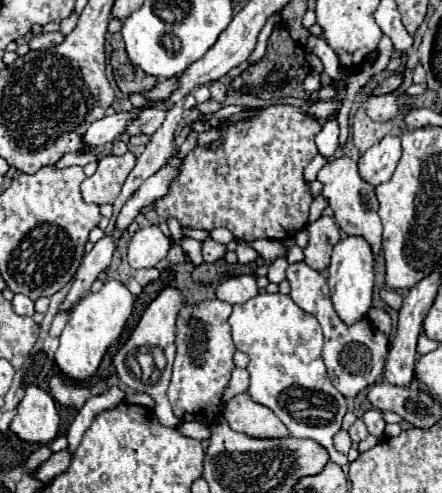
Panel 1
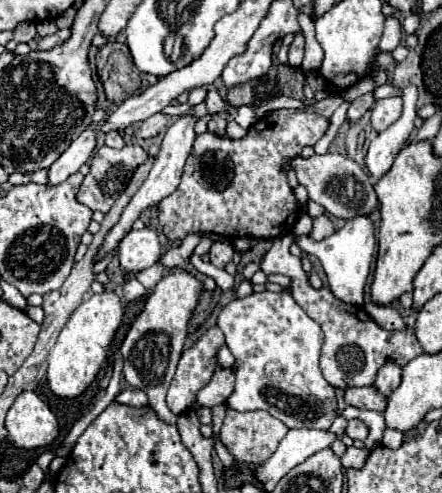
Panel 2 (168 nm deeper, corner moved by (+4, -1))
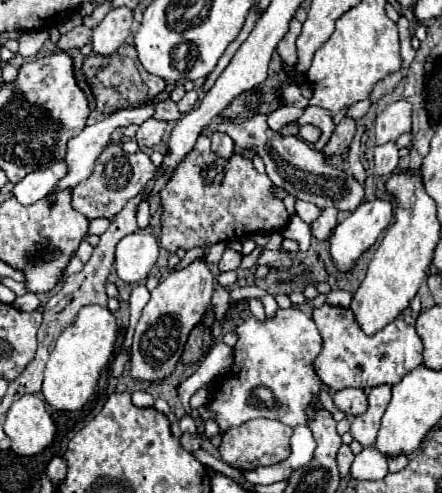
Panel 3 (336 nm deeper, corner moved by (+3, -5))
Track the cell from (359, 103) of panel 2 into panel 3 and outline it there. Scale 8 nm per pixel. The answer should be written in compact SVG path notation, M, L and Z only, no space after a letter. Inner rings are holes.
M344 117L344 119L336 125L336 129L334 129L334 133L332 133L332 137L330 137L330 141L324 145L324 149L322 149L324 157L328 159L328 157L332 157L332 155L342 155L344 149L350 145L354 133L356 133L356 123L354 123L354 119Z

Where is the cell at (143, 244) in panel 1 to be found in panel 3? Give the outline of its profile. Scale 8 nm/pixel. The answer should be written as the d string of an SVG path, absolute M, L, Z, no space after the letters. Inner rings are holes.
M148 231L126 235L116 245L116 271L126 283L138 283L148 277L158 259L158 241Z

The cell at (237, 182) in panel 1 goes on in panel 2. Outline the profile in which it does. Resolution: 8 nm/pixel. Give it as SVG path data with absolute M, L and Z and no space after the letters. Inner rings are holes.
M281 109L271 113L265 123L261 131L253 125L243 139L213 133L197 135L179 189L157 205L159 223L167 239L185 239L197 231L217 233L227 239L275 239L293 227L297 213L287 209L287 199L297 197L289 187L285 165L303 147L315 145L325 135L329 121L313 109Z

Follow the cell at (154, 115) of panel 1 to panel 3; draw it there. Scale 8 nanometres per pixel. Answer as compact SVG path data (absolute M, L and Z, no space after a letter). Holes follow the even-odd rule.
M158 119L144 121L136 133L138 145L140 147L156 147L164 137L164 129L166 129L166 121L158 121Z

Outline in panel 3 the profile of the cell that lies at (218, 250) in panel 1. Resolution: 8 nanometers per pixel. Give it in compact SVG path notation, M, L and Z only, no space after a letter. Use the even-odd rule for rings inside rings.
M228 249L228 251L222 255L218 267L220 267L220 271L232 271L232 269L238 269L238 267L240 267L240 261L242 261L242 253Z

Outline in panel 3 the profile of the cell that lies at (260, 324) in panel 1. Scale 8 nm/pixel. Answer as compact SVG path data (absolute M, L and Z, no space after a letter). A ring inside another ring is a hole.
M292 307L278 309L274 319L244 319L244 323L236 327L236 333L240 337L234 347L232 371L216 389L212 401L198 407L202 421L214 419L220 427L220 435L256 417L278 419L290 427L306 425L308 417L304 407L314 403L322 389L322 383L312 369L312 363L322 347L316 323L300 309ZM266 393L270 395L264 399Z

